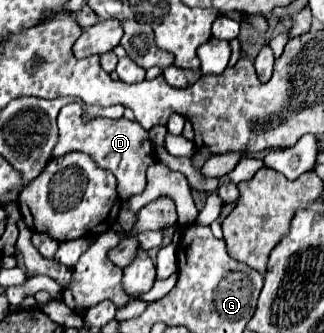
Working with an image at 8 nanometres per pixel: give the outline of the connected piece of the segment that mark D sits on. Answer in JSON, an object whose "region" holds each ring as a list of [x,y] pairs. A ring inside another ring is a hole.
{"region":[[[68,104],[60,110],[57,117],[59,131],[58,144],[54,148],[54,156],[64,156],[72,150],[84,152],[94,158],[94,162],[110,170],[118,180],[118,194],[122,200],[140,194],[146,184],[146,168],[154,162],[154,148],[148,138],[148,132],[126,118],[120,120],[106,120],[106,118],[92,118],[84,122],[84,108],[80,104]]]}

